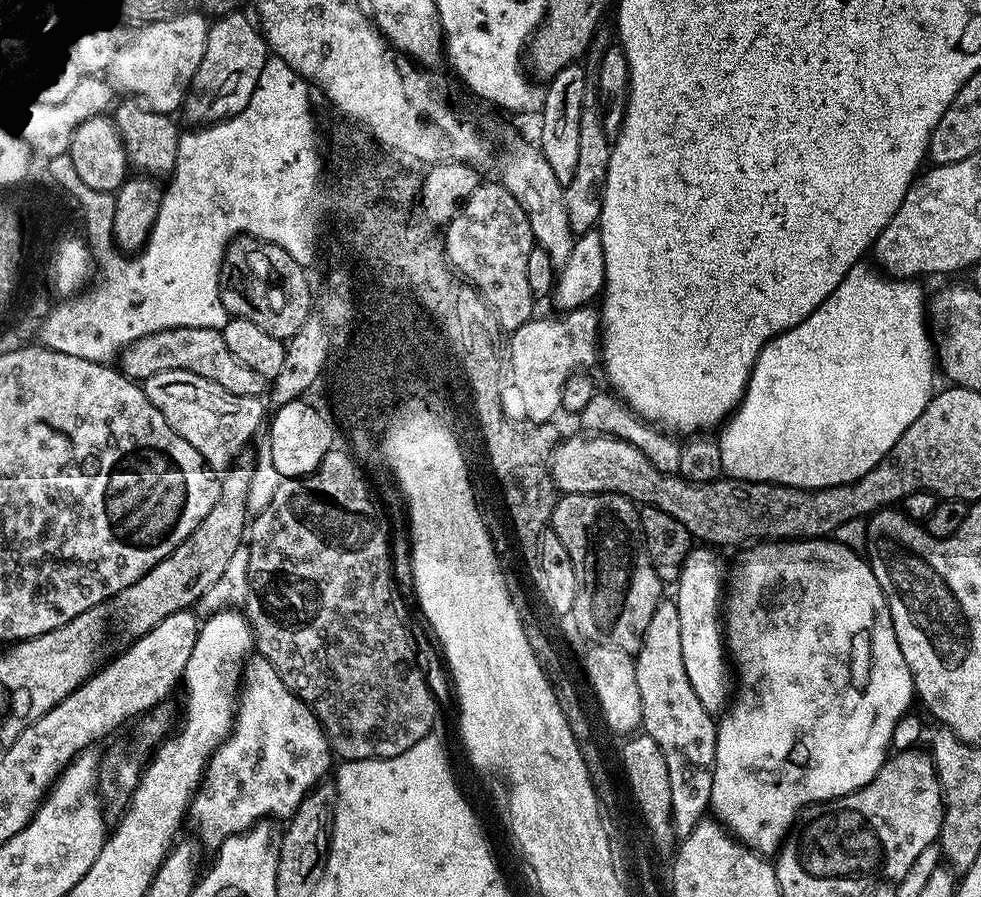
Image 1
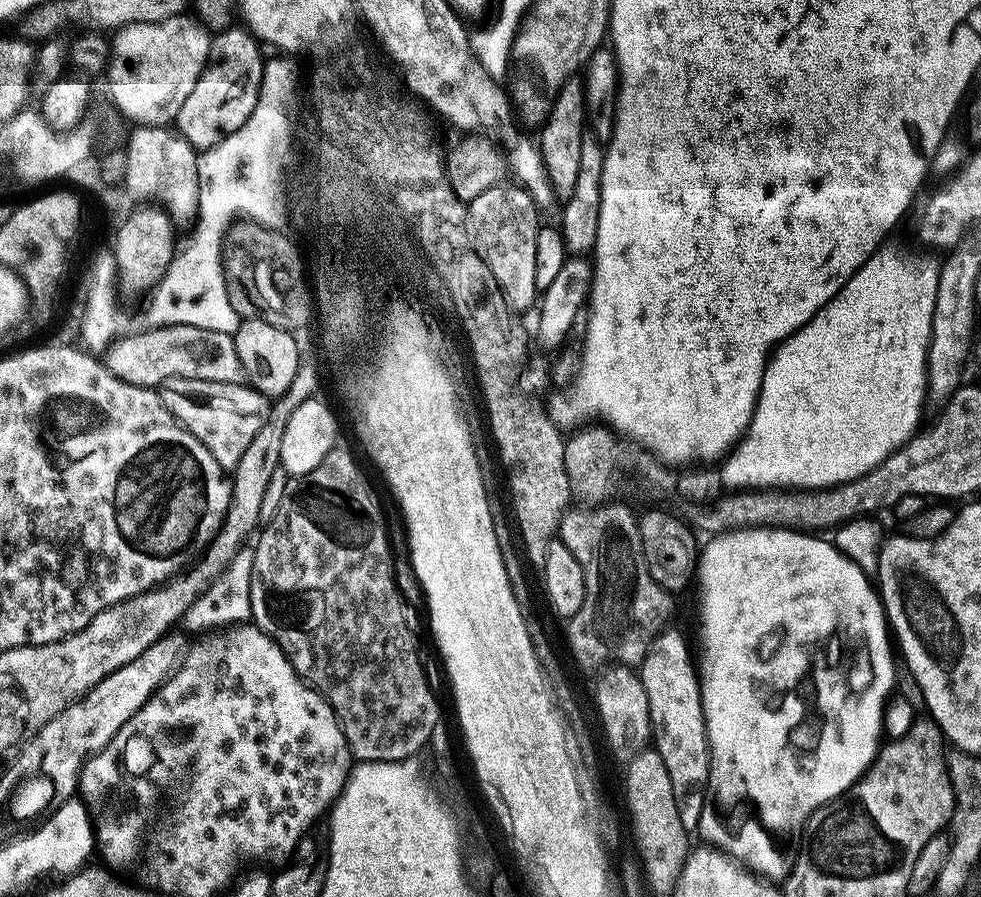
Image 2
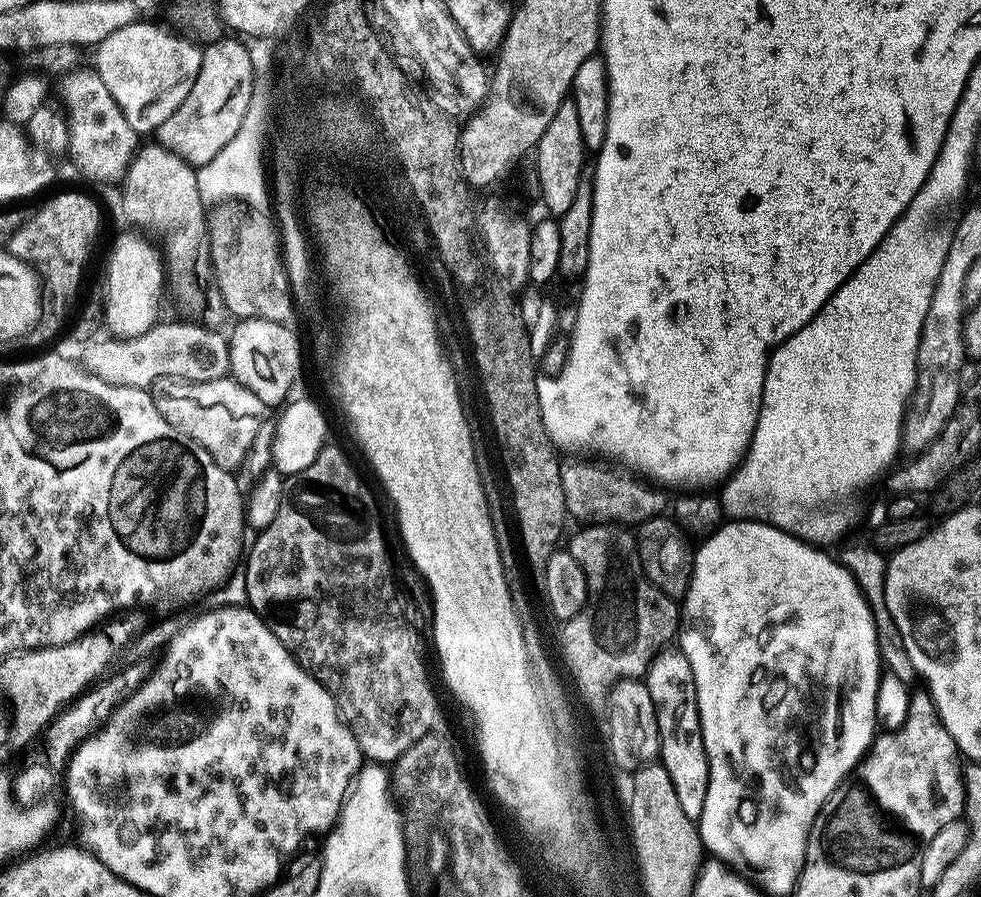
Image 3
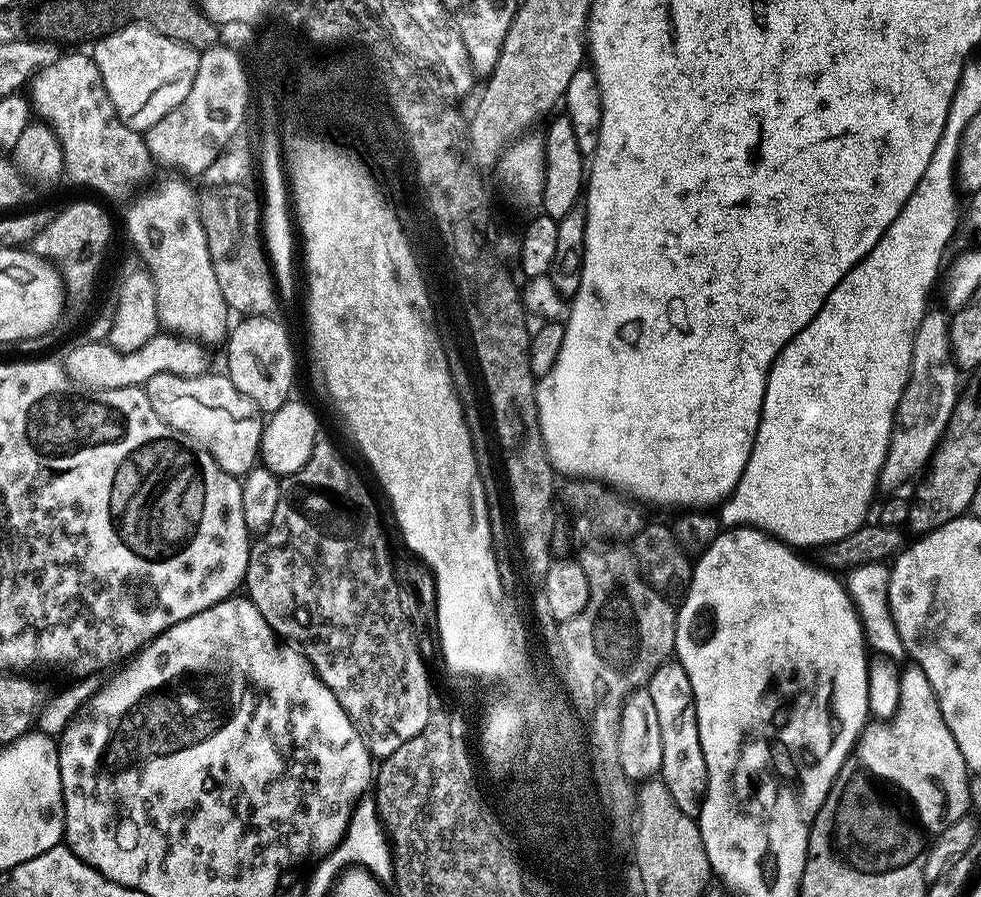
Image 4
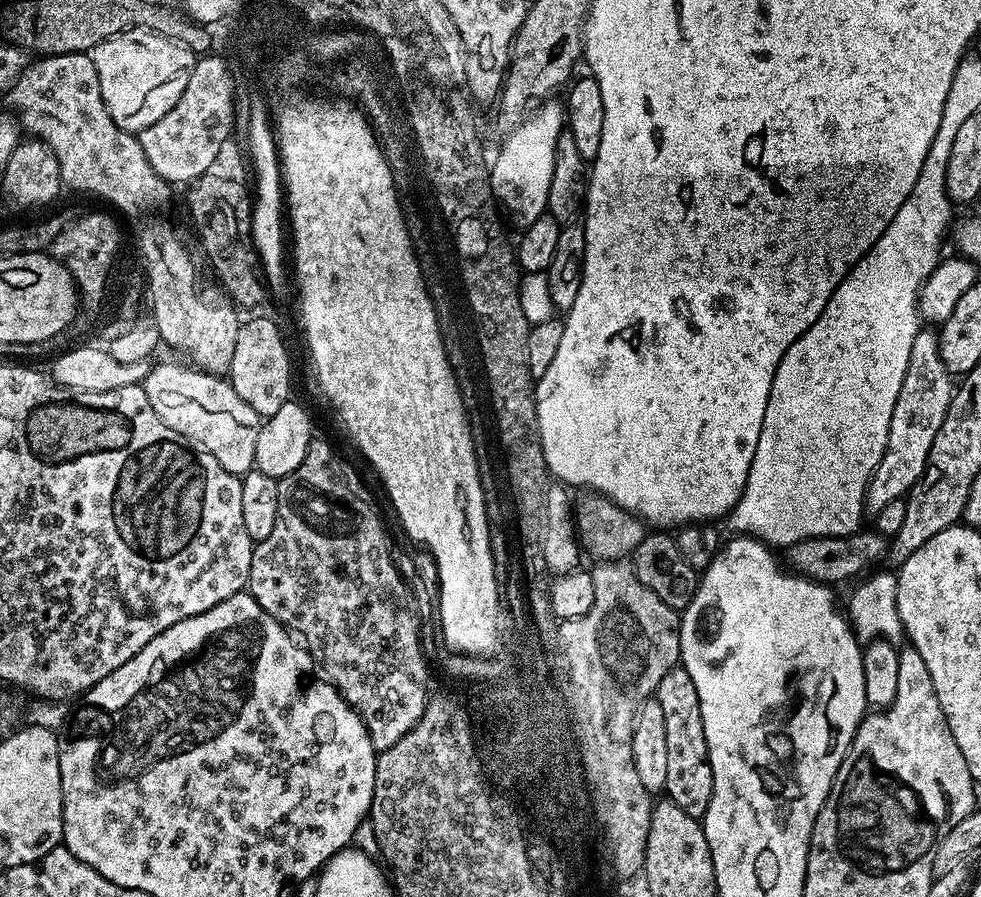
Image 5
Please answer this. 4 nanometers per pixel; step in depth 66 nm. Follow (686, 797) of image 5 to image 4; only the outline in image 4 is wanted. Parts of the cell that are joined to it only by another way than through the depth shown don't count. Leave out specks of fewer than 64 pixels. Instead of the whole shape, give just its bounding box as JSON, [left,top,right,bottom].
[646,662,708,818]

